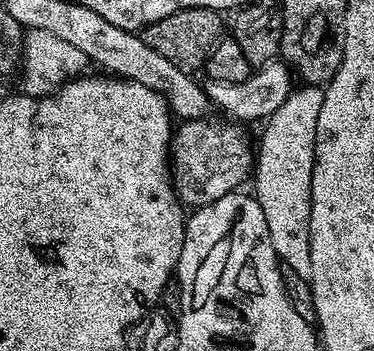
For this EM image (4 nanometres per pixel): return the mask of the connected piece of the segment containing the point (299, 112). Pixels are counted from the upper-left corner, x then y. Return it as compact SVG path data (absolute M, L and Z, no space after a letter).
M297 86L263 120L260 148L254 151L254 197L262 205L262 214L270 229L270 245L284 267L294 269L298 277L310 280L310 201L314 173L314 141L318 129L318 112L322 109L324 87Z

